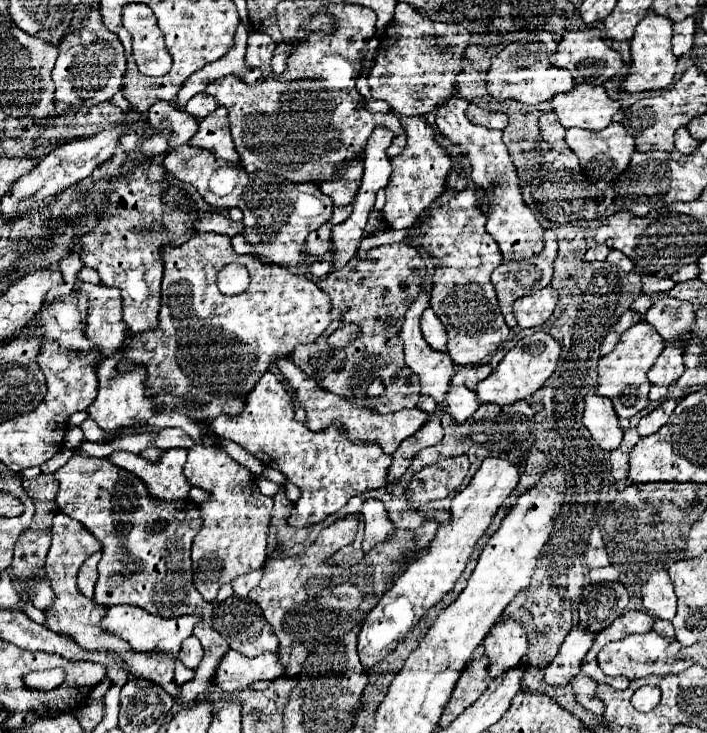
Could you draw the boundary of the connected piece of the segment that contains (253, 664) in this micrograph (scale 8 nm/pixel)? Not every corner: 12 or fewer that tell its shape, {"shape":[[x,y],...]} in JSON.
{"shape":[[227,651],[211,679],[221,691],[247,689],[285,673],[277,653]]}

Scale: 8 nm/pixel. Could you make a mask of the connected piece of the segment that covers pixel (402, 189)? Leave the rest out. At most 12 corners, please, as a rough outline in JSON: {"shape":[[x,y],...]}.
{"shape":[[421,117],[407,133],[383,209],[391,229],[409,229],[445,191],[453,163]]}

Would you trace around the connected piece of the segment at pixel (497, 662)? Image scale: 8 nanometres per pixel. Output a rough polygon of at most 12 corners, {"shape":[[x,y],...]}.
{"shape":[[503,619],[483,639],[489,675],[509,671],[527,653],[527,631]]}

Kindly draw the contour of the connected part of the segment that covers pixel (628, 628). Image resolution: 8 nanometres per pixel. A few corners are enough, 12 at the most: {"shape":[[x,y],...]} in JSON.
{"shape":[[629,611],[595,637],[581,671],[591,677],[591,663],[605,643],[631,633],[653,631],[653,617]]}

